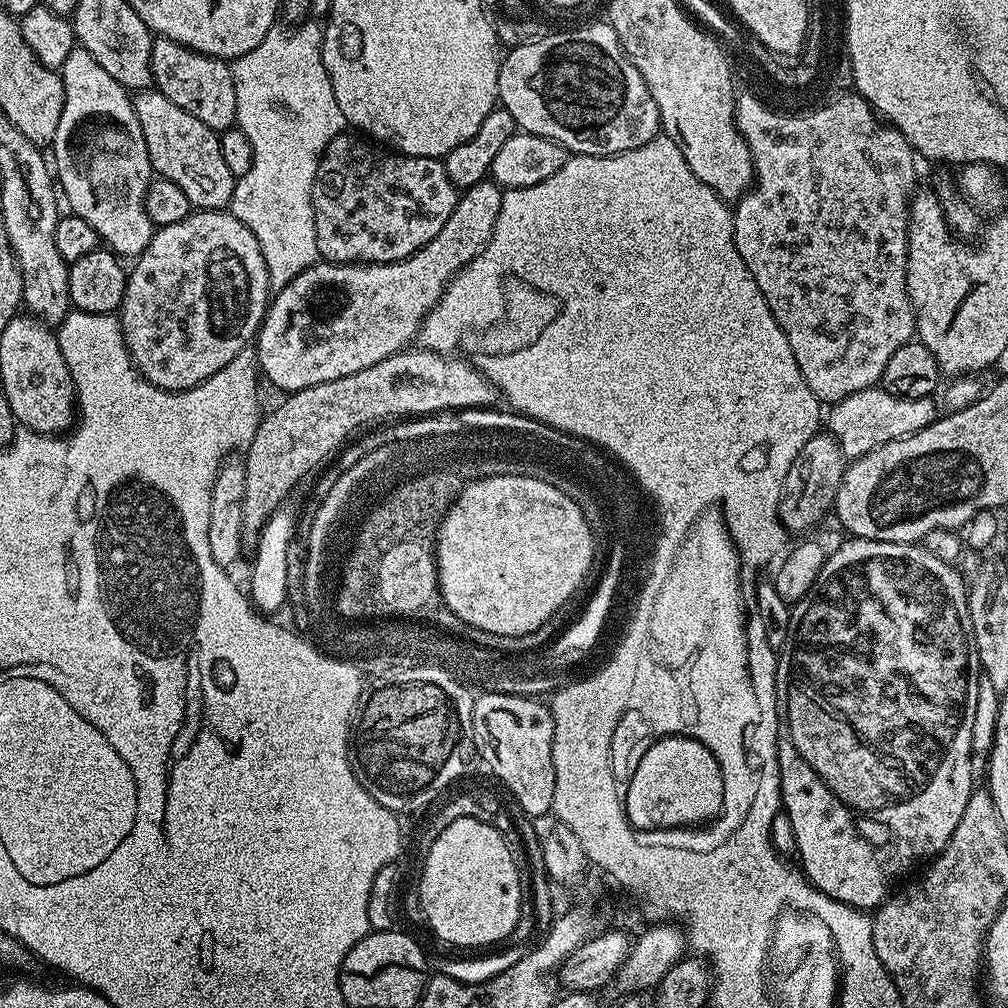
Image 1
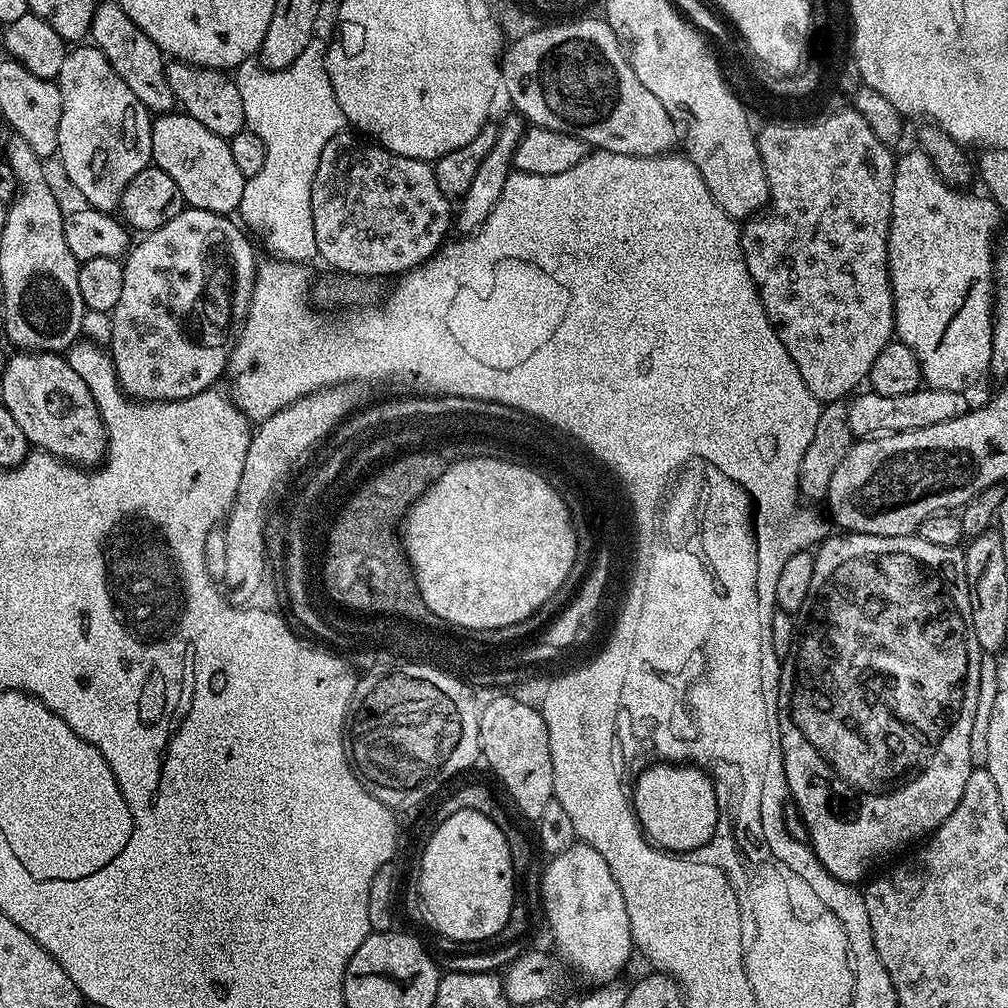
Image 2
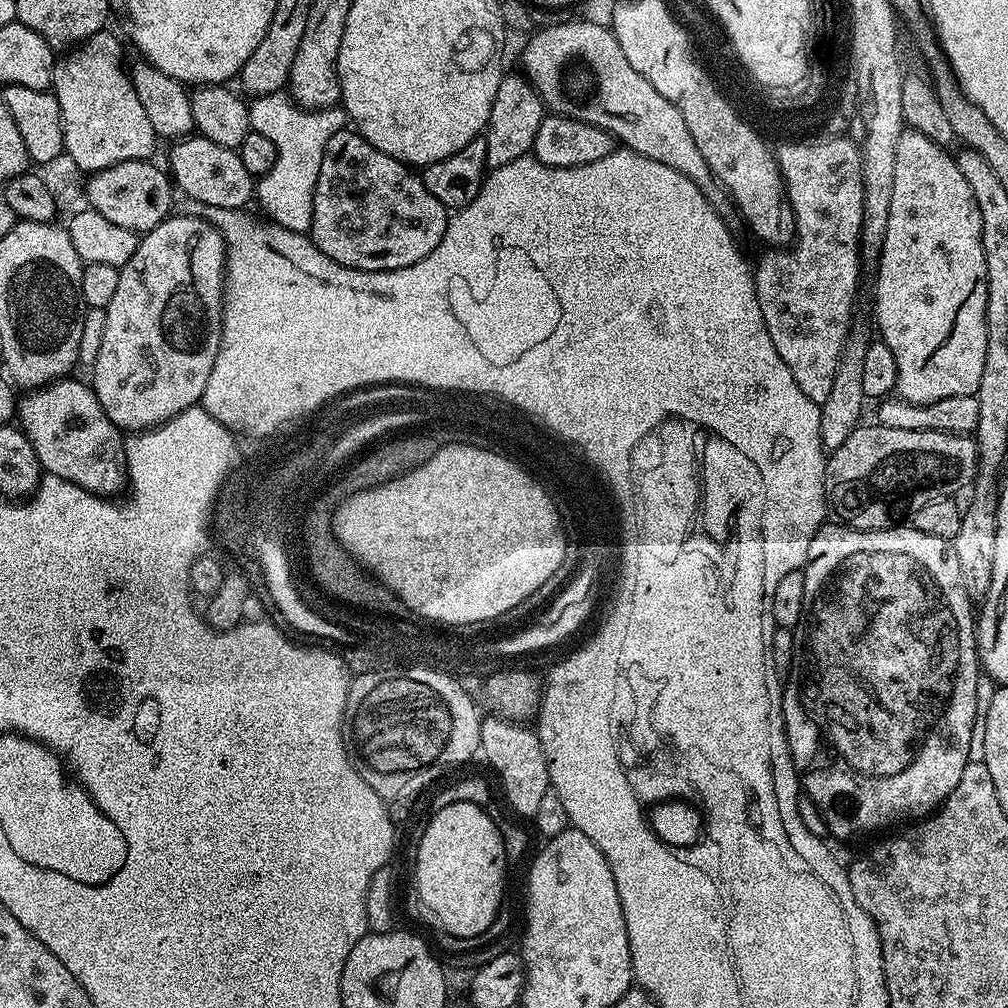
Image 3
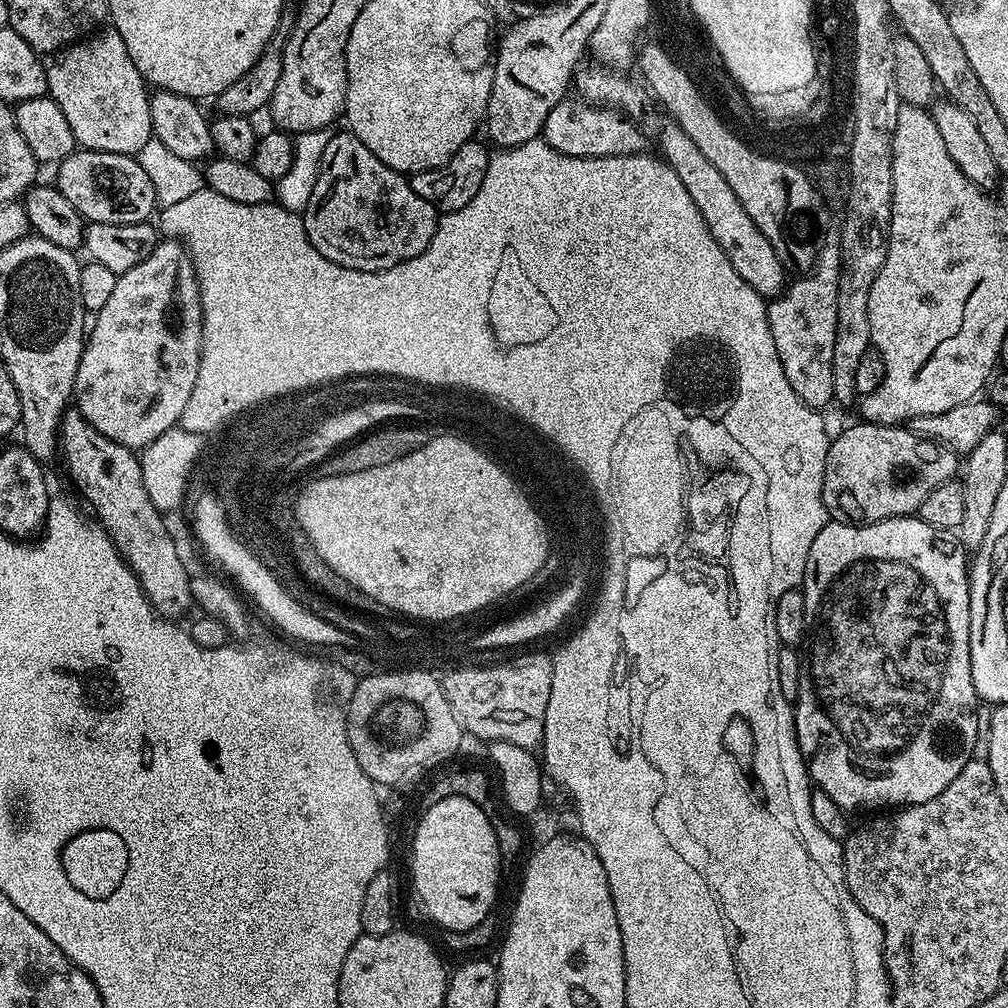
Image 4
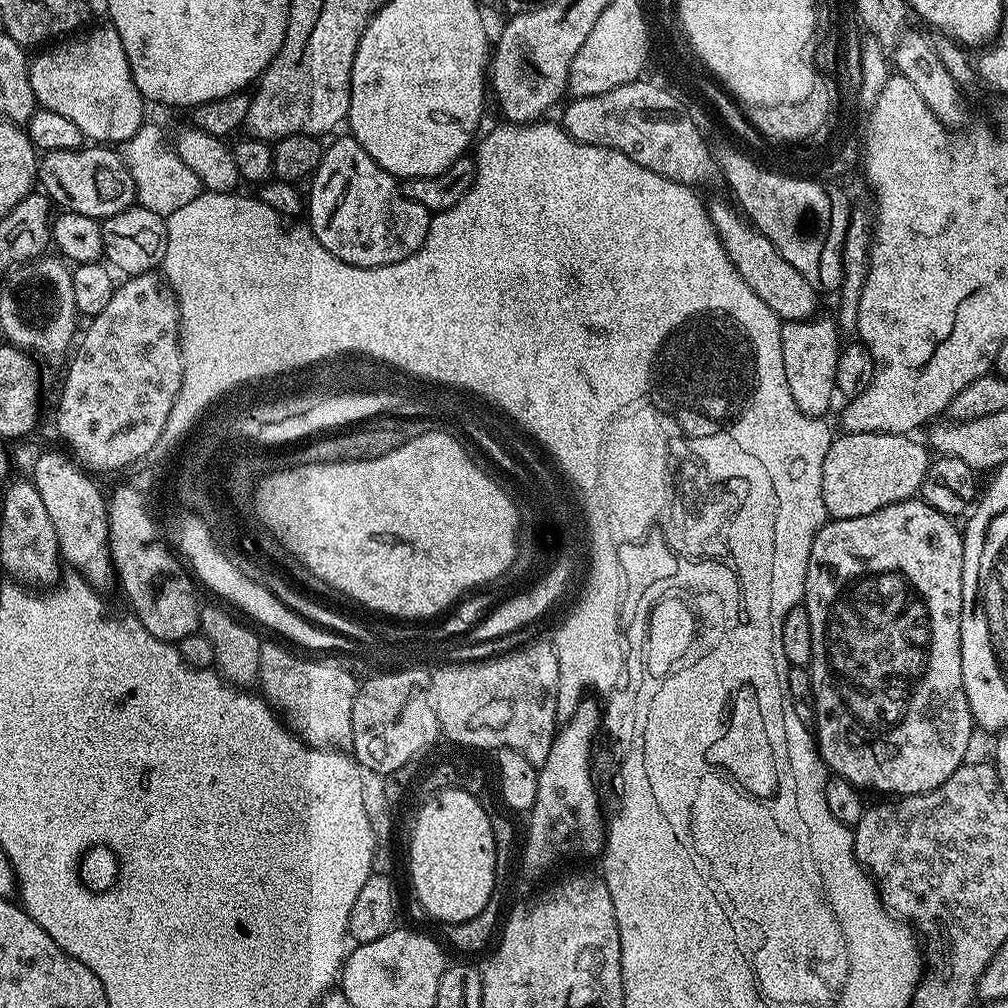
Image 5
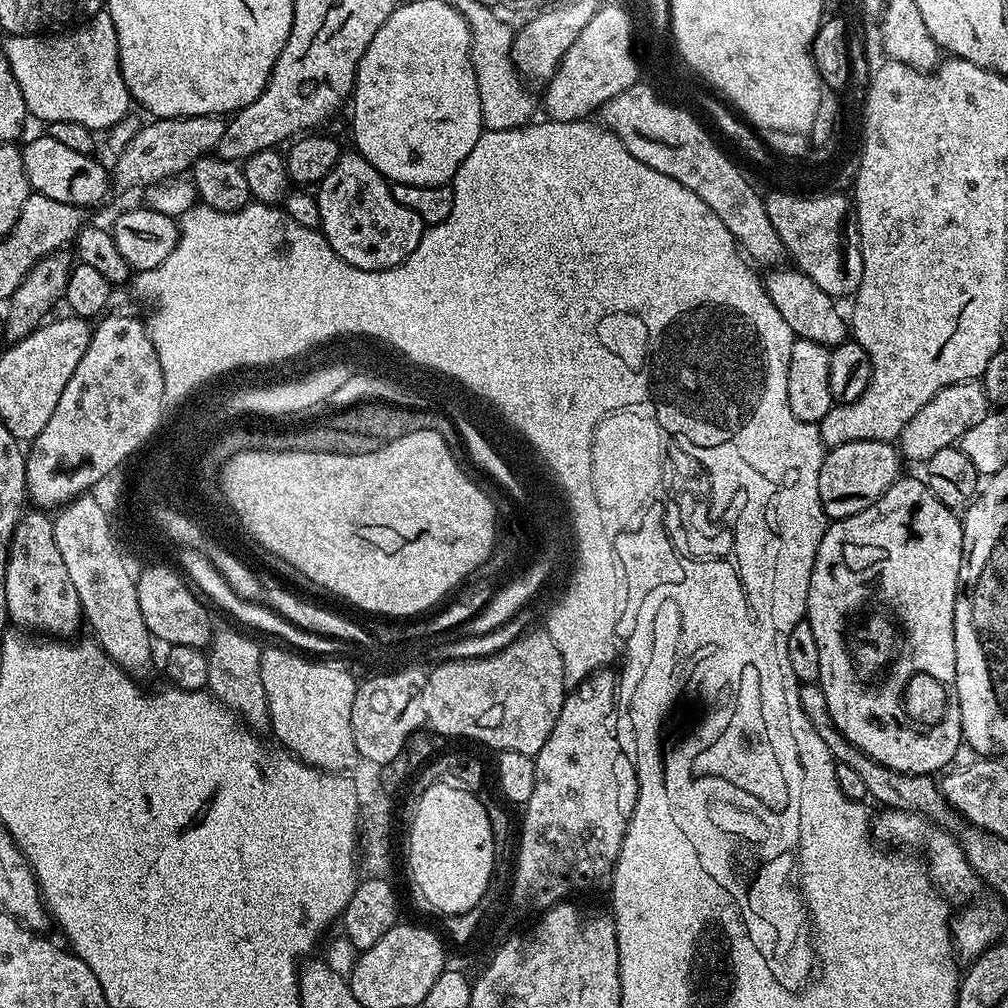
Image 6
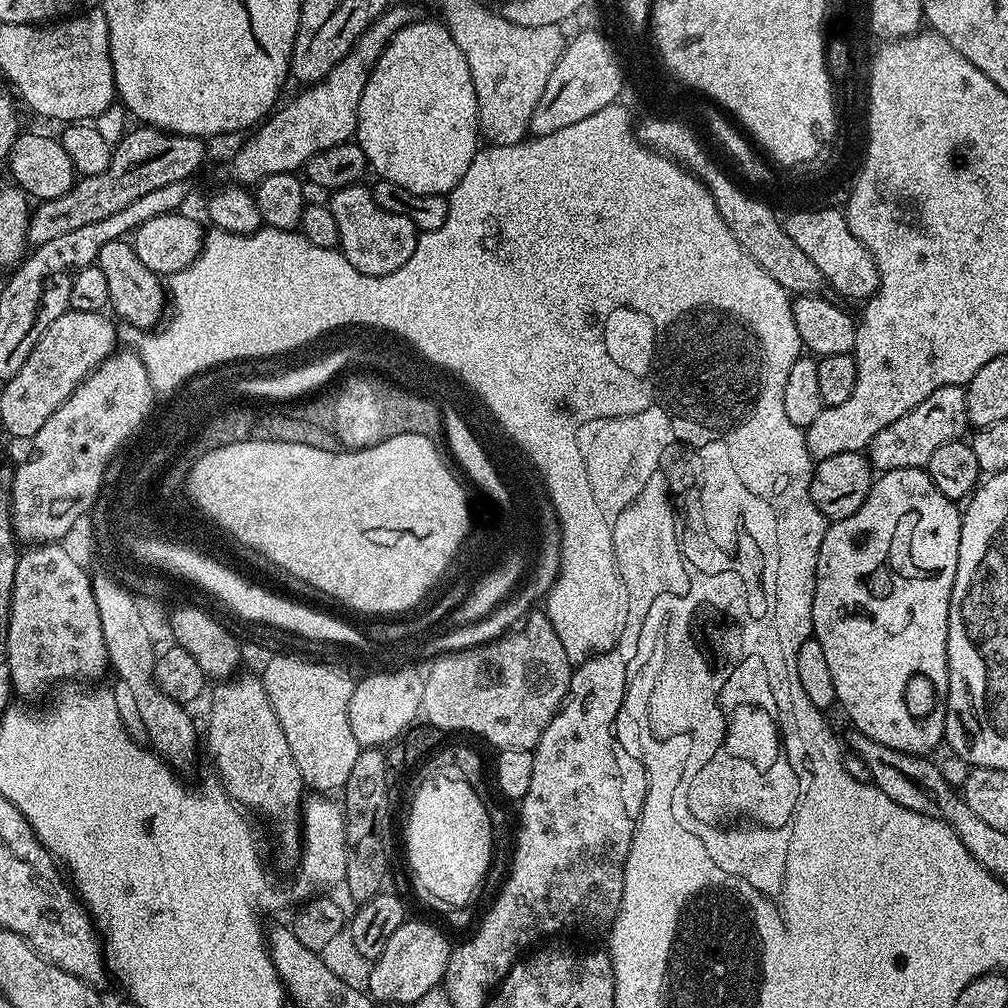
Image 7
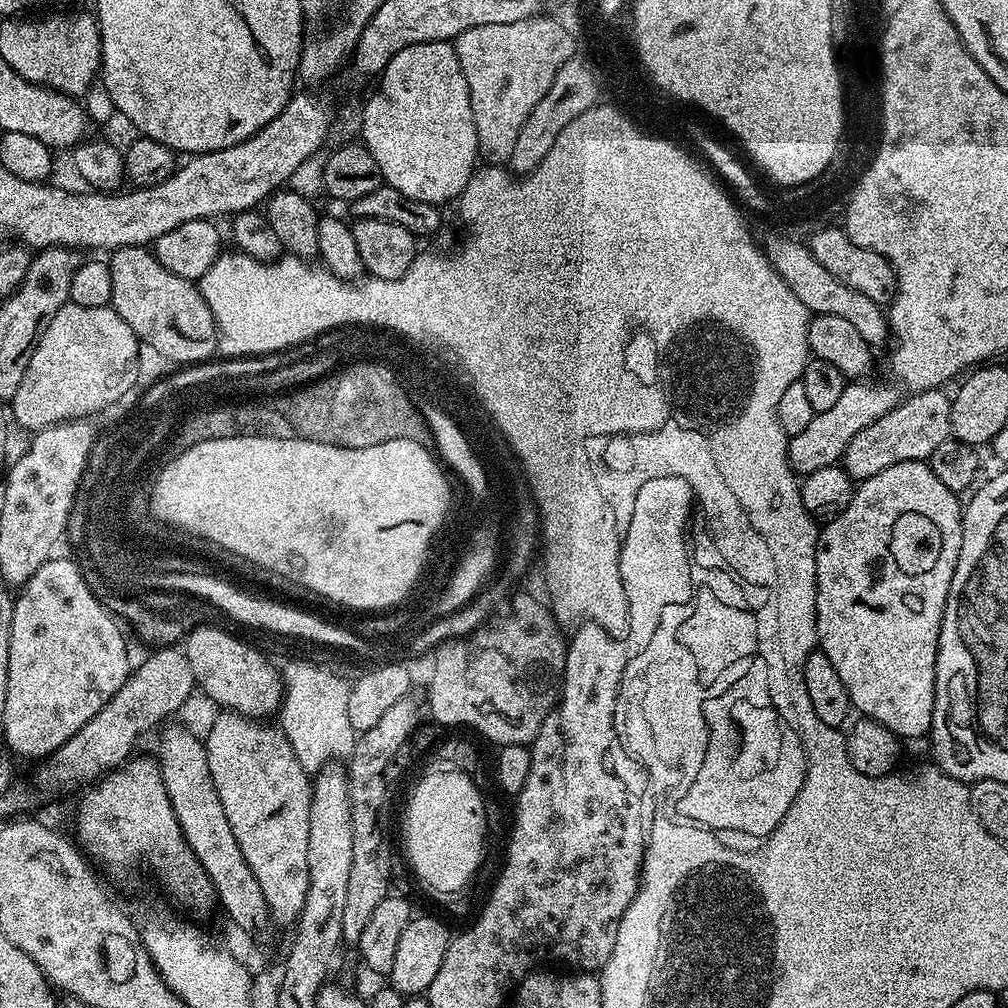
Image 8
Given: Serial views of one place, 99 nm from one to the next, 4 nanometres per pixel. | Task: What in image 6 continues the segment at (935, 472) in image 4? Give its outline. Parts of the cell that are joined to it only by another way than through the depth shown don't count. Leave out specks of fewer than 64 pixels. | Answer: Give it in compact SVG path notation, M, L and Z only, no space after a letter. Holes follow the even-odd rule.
M887 440L846 442L846 446L827 449L822 470L818 470L818 498L829 521L845 520L878 502L892 483L901 479L900 464L897 445Z

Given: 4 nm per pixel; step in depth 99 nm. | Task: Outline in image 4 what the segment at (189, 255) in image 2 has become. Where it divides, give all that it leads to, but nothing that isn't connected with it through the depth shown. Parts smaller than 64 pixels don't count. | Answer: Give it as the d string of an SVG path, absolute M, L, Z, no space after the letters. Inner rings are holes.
M164 238L157 242L151 254L142 258L142 262L138 262L138 266L117 275L114 291L110 293L106 306L102 306L102 310L95 313L93 320L96 321L93 324L91 321L90 327L87 329L82 358L78 362L76 391L74 393L75 411L83 414L86 422L90 422L90 426L94 426L94 430L98 430L98 434L106 434L106 438L110 438L127 448L143 450L147 444L157 440L163 432L168 432L179 425L182 410L186 410L186 402L190 398L191 391L194 390L194 378L198 378L204 315L200 305L200 287L196 281L196 271L191 258L188 256L187 248L178 240Z

